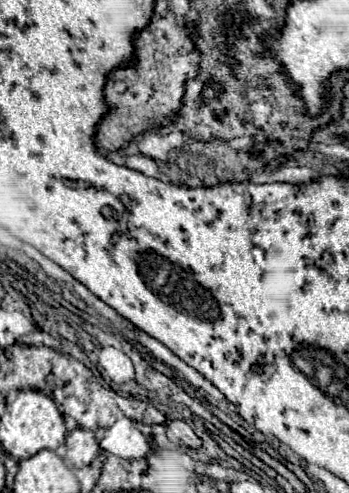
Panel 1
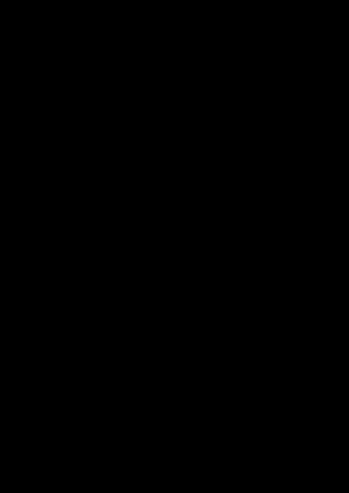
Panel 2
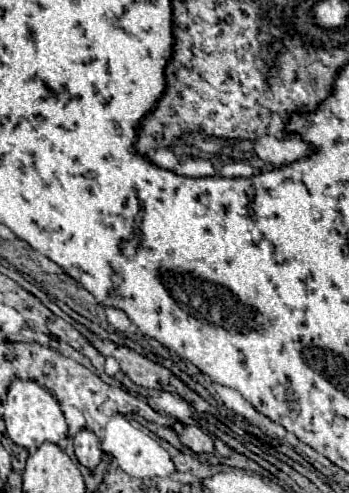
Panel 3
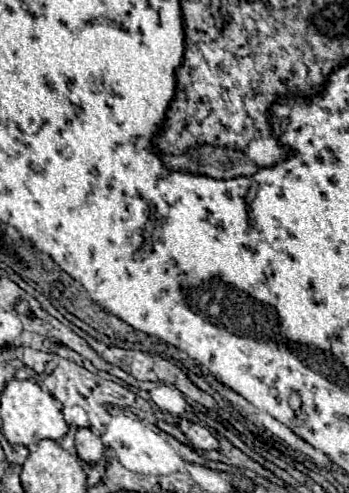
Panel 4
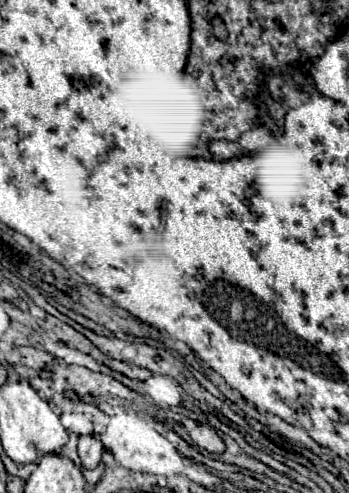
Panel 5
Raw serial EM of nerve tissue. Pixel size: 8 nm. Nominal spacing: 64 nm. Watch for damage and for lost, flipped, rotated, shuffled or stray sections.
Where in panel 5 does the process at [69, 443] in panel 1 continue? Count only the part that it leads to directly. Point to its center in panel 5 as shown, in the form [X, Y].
[90, 450]

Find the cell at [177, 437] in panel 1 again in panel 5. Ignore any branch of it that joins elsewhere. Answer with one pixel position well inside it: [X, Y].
[204, 437]

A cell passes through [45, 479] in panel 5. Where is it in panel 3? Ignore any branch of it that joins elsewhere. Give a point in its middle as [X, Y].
[53, 485]

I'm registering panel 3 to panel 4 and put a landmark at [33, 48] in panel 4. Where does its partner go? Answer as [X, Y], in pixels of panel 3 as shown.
[29, 46]

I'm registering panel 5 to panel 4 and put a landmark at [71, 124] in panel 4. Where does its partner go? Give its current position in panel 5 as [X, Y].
[69, 123]

